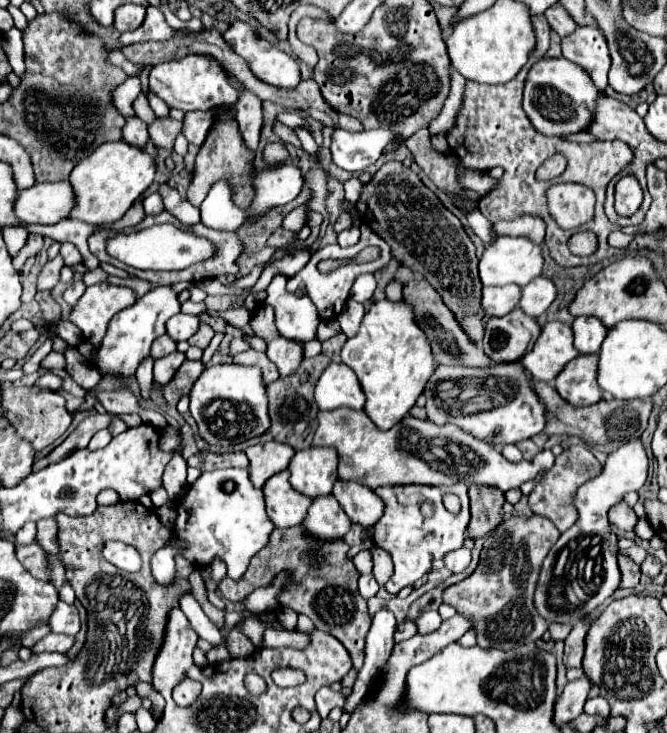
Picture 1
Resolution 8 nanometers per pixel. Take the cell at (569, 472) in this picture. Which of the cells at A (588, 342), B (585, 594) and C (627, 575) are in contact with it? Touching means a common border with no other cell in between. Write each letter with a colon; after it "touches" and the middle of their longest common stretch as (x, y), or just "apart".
A: apart
B: touches (573, 497)
C: apart

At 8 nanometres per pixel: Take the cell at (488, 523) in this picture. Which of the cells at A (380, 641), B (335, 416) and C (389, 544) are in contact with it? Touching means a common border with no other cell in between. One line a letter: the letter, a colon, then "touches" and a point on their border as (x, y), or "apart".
A: apart
B: touches (487, 485)
C: touches (469, 509)

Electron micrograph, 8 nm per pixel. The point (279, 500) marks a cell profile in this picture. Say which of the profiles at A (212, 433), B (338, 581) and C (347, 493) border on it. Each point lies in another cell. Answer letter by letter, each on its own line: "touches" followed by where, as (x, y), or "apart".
A: apart
B: touches (289, 526)
C: apart

